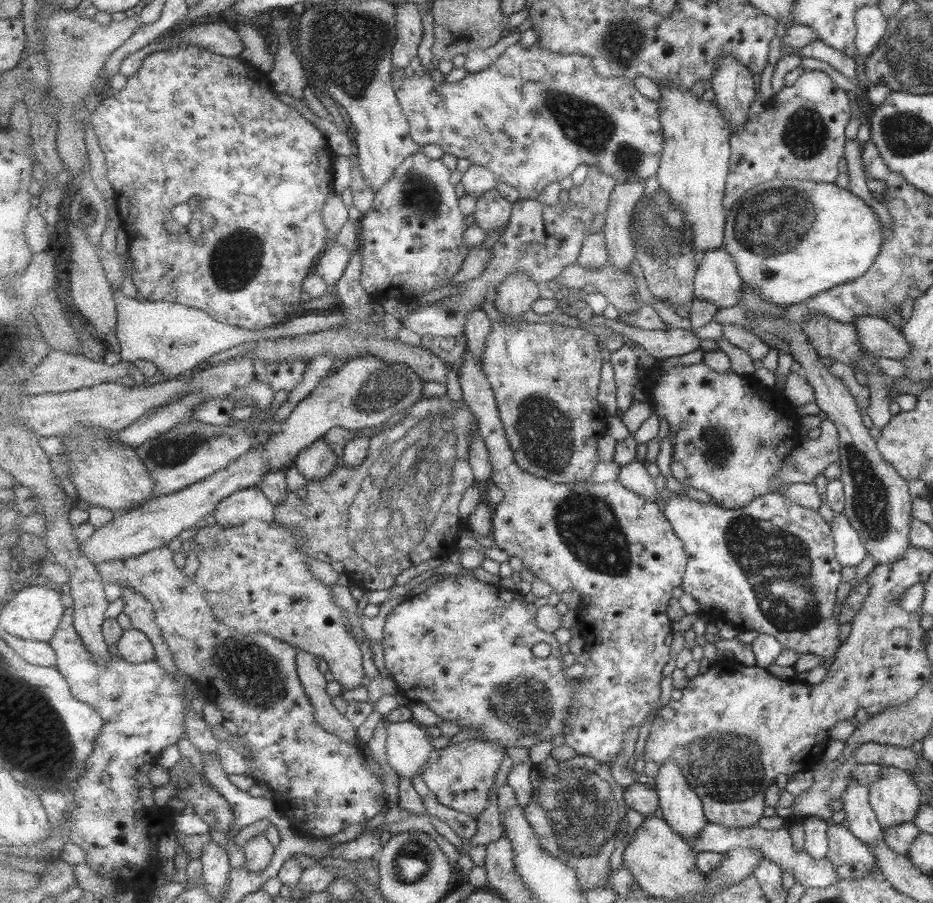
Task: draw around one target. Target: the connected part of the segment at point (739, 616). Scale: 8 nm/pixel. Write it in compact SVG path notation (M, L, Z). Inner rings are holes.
M769 493L753 500L746 507L729 509L719 504L701 503L691 500L688 496L671 496L664 506L664 513L674 526L675 532L684 540L685 550L689 556L688 568L682 584L683 592L692 594L700 601L700 610L703 614L711 617L715 621L723 619L732 622L740 630L755 630L759 634L774 636L783 648L802 654L816 654L822 658L822 662L835 654L839 639L837 633L839 630L839 621L835 622L831 618L831 612L835 608L835 590L839 586L840 562L836 560L836 554L833 554L833 536L829 530L829 524L817 514L817 509L803 508L801 505L793 504L789 498L785 498L781 493Z

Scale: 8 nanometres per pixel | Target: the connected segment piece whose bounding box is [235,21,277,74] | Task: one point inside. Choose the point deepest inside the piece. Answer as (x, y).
(255, 53)

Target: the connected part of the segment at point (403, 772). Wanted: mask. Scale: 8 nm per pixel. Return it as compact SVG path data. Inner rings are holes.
M408 720L391 723L387 734L389 762L395 772L409 780L419 775L435 749L427 729L414 720Z

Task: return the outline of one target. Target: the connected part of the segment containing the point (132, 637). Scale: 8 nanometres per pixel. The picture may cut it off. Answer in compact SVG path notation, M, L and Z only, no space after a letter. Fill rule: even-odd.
M135 627L125 631L117 644L119 656L133 664L156 660L156 648L149 637Z

